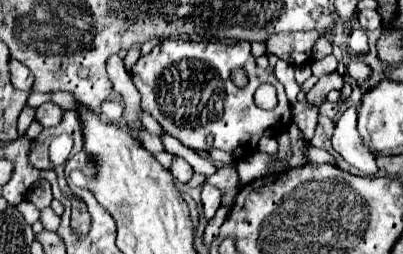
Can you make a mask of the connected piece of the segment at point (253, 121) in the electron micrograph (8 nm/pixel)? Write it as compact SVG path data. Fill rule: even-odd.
M164 40L152 52L138 58L130 68L130 76L138 92L142 94L142 110L160 122L160 126L186 148L196 152L208 152L206 136L214 136L212 148L220 148L238 154L250 138L256 142L268 134L278 136L290 126L290 102L284 94L284 86L272 72L264 72L256 66L250 54L248 42L236 42L234 46L216 42L186 42L186 40ZM242 66L248 72L248 86L238 88L230 80L230 70ZM268 82L278 88L278 106L274 110L262 110L254 104L256 88Z

